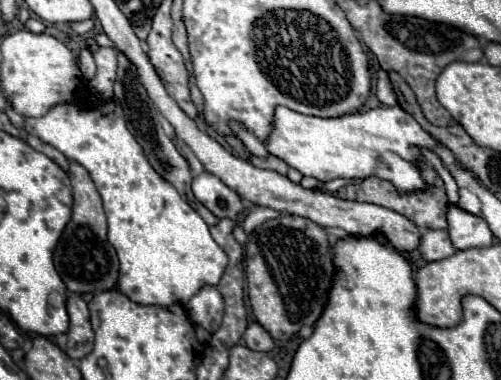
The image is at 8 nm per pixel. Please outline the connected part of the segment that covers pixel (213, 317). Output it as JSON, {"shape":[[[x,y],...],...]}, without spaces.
{"shape":[[[205,285],[189,303],[187,303],[187,315],[201,325],[203,329],[207,329],[209,333],[217,331],[221,327],[223,315],[225,315],[225,305],[223,305],[223,297],[221,293],[211,287]]]}

